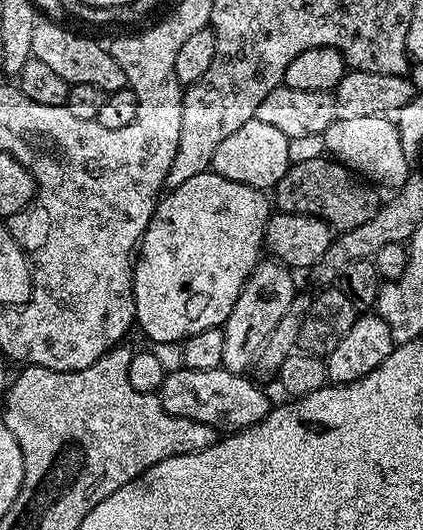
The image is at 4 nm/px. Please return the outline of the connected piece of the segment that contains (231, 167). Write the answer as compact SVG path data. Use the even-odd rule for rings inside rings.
M254 117L250 122L241 124L241 128L237 128L237 132L232 132L226 140L221 140L217 152L213 152L211 170L225 176L225 180L252 186L254 190L270 191L291 167L290 143L291 139L285 136L285 132Z

